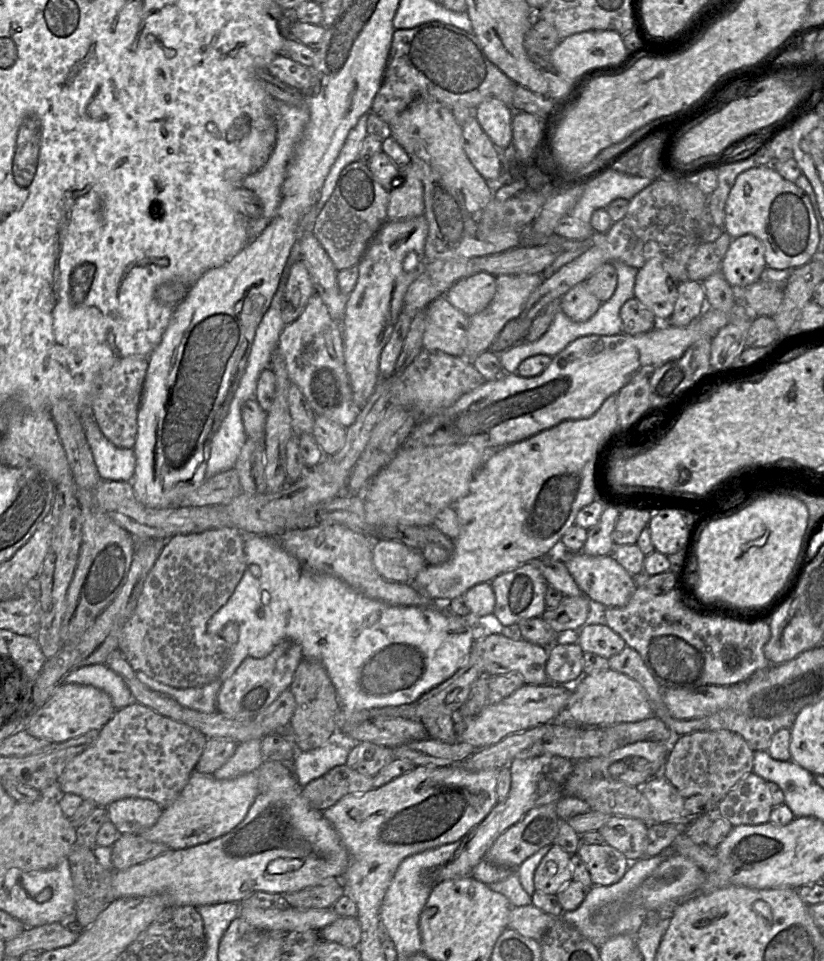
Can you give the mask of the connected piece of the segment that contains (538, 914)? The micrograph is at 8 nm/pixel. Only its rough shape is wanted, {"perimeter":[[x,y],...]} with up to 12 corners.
{"perimeter":[[532,903],[512,907],[508,928],[540,941],[555,917]]}

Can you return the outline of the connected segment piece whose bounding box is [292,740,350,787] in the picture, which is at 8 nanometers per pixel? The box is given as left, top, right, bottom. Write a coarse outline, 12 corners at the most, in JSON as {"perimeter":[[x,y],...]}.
{"perimeter":[[332,740],[297,752],[292,771],[303,787],[345,764],[349,752]]}

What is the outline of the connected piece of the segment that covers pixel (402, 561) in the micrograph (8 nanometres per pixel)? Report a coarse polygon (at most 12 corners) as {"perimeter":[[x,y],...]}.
{"perimeter":[[375,540],[373,565],[385,579],[412,583],[428,564],[420,550]]}

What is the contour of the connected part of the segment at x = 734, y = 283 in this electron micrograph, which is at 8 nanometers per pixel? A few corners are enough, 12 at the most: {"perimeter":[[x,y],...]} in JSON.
{"perimeter":[[732,239],[720,271],[731,287],[762,278],[764,244]]}

